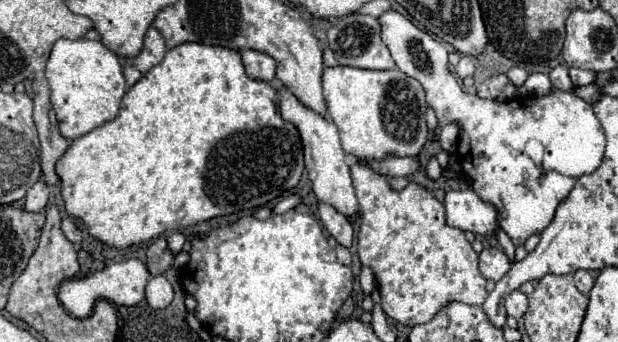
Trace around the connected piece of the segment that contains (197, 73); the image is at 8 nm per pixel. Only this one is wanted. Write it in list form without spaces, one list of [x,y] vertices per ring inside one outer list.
[[[195,42],[179,44],[171,50],[167,50],[161,64],[151,68],[137,84],[133,84],[121,102],[121,112],[115,120],[105,122],[103,126],[91,130],[89,134],[73,140],[67,148],[67,152],[59,158],[55,172],[61,184],[61,196],[65,202],[67,214],[73,218],[79,218],[89,234],[103,244],[111,248],[125,249],[133,244],[148,243],[157,236],[169,234],[167,230],[181,230],[187,226],[195,226],[199,222],[211,220],[215,216],[227,216],[241,210],[255,210],[259,206],[271,204],[275,198],[283,196],[287,190],[297,186],[301,172],[303,172],[303,146],[299,144],[299,132],[295,132],[295,126],[285,122],[279,116],[277,104],[275,104],[275,88],[263,80],[253,80],[245,74],[241,54],[237,50],[221,48],[221,46],[205,46]]]

